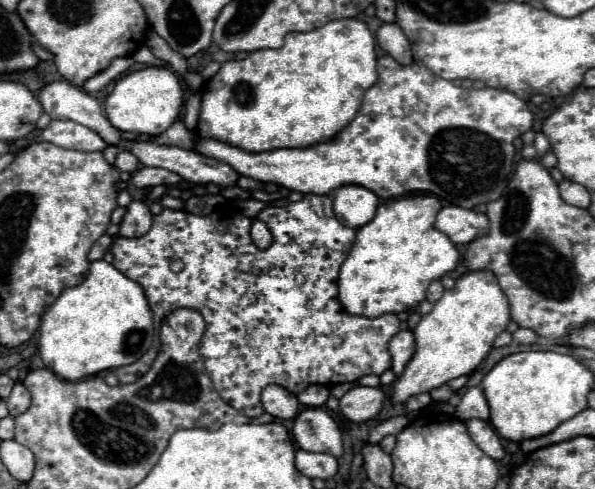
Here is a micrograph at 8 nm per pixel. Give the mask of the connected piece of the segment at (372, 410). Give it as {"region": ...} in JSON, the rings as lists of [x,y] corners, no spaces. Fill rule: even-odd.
{"region":[[[354,387],[340,399],[340,413],[352,423],[362,423],[372,419],[382,409],[382,401],[382,389]]]}

